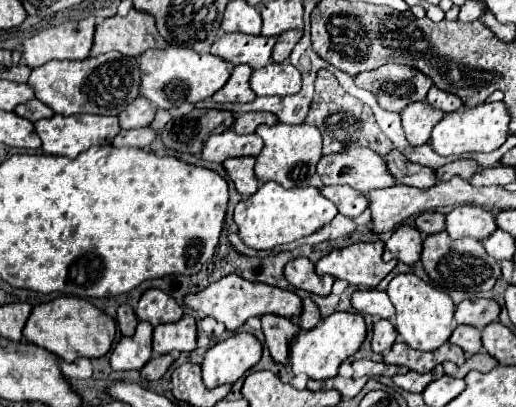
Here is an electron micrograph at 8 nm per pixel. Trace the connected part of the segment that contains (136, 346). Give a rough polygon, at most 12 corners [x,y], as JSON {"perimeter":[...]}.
{"perimeter":[[140,321],[110,355],[114,371],[140,371],[152,359],[154,327]]}

